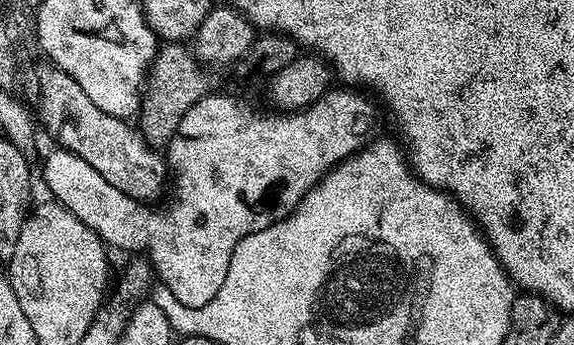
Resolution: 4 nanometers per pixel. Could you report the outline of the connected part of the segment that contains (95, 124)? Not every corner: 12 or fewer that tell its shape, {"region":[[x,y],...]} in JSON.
{"region":[[62,68],[37,72],[40,127],[115,190],[157,202],[167,160]]}

